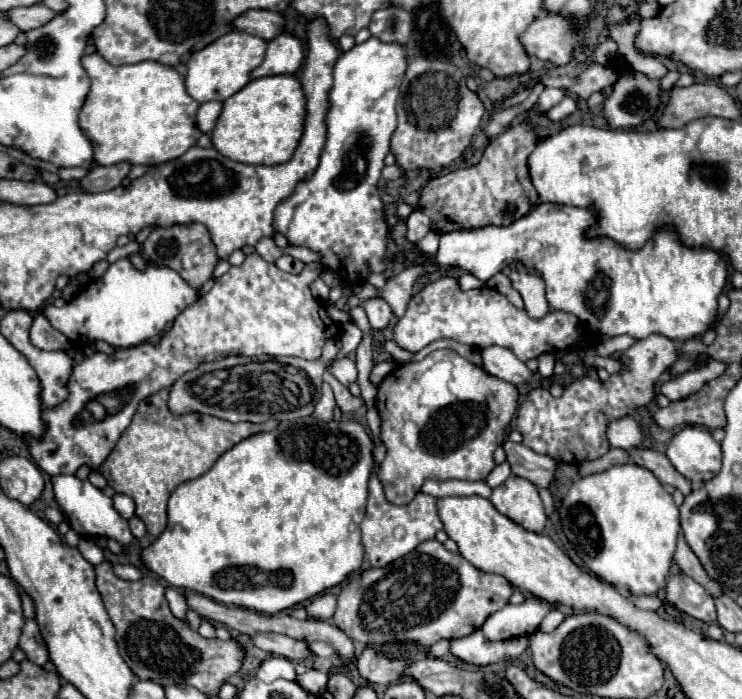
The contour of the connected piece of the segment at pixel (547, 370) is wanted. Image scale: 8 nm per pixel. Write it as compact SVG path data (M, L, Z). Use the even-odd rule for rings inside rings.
M544 353L538 357L538 373L542 377L550 377L554 371L554 355L552 353Z

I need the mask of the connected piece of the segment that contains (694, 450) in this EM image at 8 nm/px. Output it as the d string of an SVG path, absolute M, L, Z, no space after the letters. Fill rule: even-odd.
M684 427L678 431L666 455L672 465L696 485L710 481L722 465L720 443L704 427Z

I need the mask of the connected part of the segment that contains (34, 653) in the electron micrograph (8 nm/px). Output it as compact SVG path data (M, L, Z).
M28 619L26 625L24 625L22 637L20 637L20 649L24 649L28 659L36 665L46 665L50 661L46 641L44 641L44 637L40 633L40 627L34 619Z

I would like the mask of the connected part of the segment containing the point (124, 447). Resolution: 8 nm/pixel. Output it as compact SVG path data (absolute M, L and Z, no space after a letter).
M162 389L146 397L138 405L134 421L118 439L106 463L98 467L98 471L106 477L108 485L116 493L124 493L134 499L136 515L146 523L148 533L154 537L160 535L166 527L166 505L176 485L204 475L224 451L232 449L242 439L278 427L278 421L274 419L256 425L246 421L230 423L218 417L198 415L198 413L174 417L170 415L166 401L168 401L168 389Z

